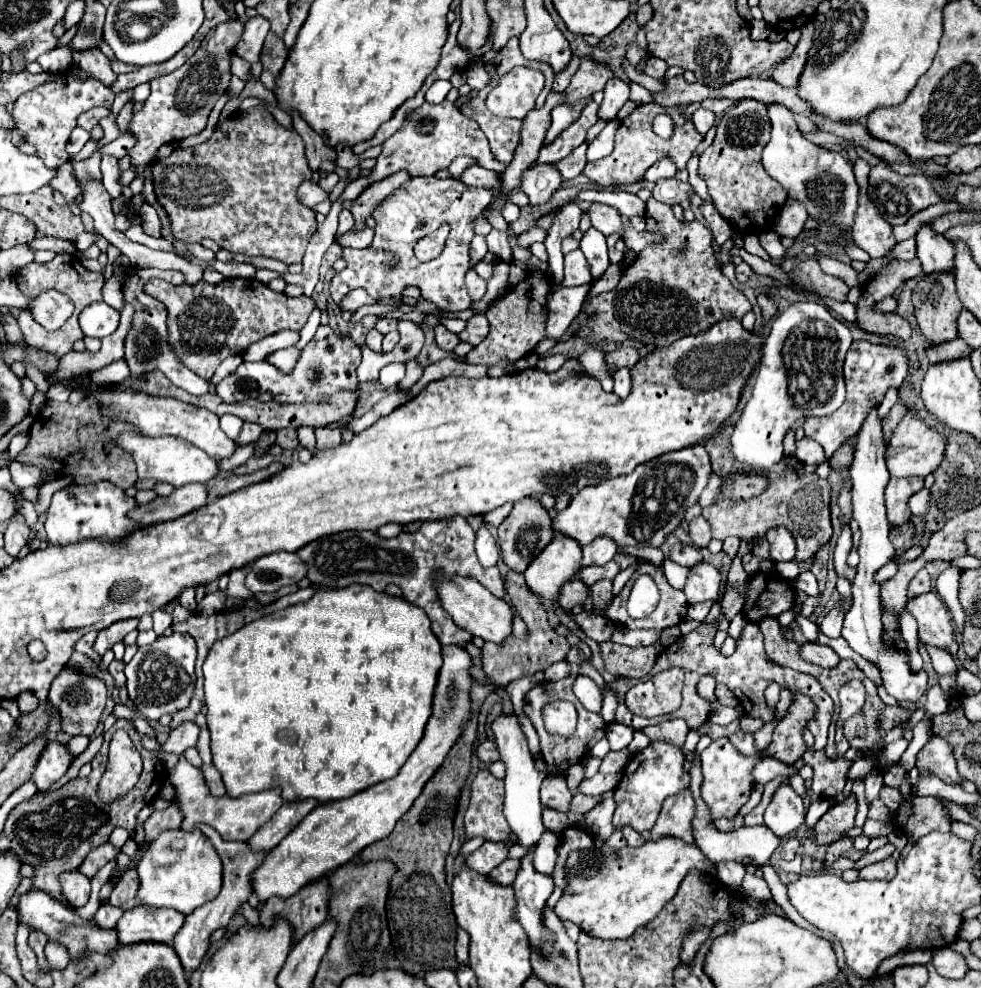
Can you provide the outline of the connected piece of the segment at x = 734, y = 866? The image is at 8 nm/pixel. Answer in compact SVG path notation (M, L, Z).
M720 862L718 868L718 878L722 878L724 884L728 886L742 886L742 880L744 880L744 874L746 874L746 868L738 862Z

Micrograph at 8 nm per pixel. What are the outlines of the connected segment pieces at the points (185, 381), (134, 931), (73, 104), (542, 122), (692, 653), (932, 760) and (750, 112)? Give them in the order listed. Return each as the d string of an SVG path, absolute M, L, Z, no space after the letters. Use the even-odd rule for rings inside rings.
M136 268L126 270L126 284L124 284L122 292L124 292L124 298L136 308L136 316L134 316L132 328L130 328L126 344L124 344L126 346L124 358L126 358L132 374L142 374L142 372L150 372L150 370L158 368L166 374L166 378L172 384L176 384L178 388L182 388L194 396L200 396L200 394L208 392L208 382L202 380L200 376L192 374L188 368L184 368L180 358L172 352L172 348L168 344L168 330L166 330L168 310L164 308L164 304L160 304L160 300L156 300L154 296L146 296L146 292L144 292L144 284L148 282L148 278L154 278L154 276L160 280L166 280L170 284L186 284L186 276L180 270L158 270L158 268L154 268L154 272L152 270L136 270Z
M132 908L118 920L118 940L124 946L138 942L172 942L176 932L184 926L186 914L170 908Z
M62 72L62 74L56 74L54 80L44 82L42 86L36 86L34 90L20 96L14 102L12 116L16 120L16 128L24 132L24 140L36 148L36 156L48 168L54 170L68 160L66 142L72 130L76 128L78 116L96 106L104 106L110 110L112 102L114 102L114 92L104 84L100 84L98 80L94 78L80 80L78 76L68 76L66 72Z
M552 92L546 98L546 104L540 110L528 112L522 126L522 142L516 150L516 156L510 164L510 168L502 174L502 196L490 204L488 210L502 212L504 204L508 204L508 192L520 190L520 174L524 174L532 162L538 156L538 150L546 138L546 132L550 128L550 112L554 106L564 104L564 92Z
M702 622L696 630L692 630L686 636L680 636L670 648L666 648L666 652L658 658L658 662L654 666L654 672L662 672L662 670L668 670L668 668L680 668L684 672L682 706L676 710L674 718L684 718L690 729L696 729L696 727L708 720L708 716L710 716L710 702L704 700L698 694L696 686L698 686L702 676L710 674L710 676L714 676L716 682L724 682L736 694L736 698L746 708L748 716L762 718L764 722L770 722L774 718L774 712L766 708L764 690L770 684L770 680L776 680L780 686L788 686L794 694L804 692L804 694L808 694L816 702L816 716L808 722L808 728L810 728L810 732L816 738L814 748L816 750L824 750L830 718L832 718L832 712L834 712L834 704L832 704L832 698L822 690L820 682L816 682L816 678L812 678L810 674L796 672L792 668L784 668L784 666L778 666L778 664L770 662L770 658L766 656L766 650L764 650L764 636L762 636L762 632L760 632L760 628L756 624L744 626L744 630L742 630L742 634L740 634L740 638L736 642L736 652L732 656L724 656L724 654L720 654L714 648L714 644L712 644L714 634L716 634L716 630L710 628L706 622Z
M932 736L930 742L920 750L920 758L918 758L916 766L920 770L934 772L946 784L960 786L964 782L964 778L960 776L960 772L956 768L956 758L952 754L952 746L940 736Z
M748 98L728 108L726 114L720 116L720 122L716 126L716 138L712 146L700 156L698 166L698 174L706 182L714 206L722 214L722 218L736 224L740 230L750 228L758 234L772 228L772 222L786 202L786 190L782 188L782 184L766 174L760 162L762 148L768 144L772 132L766 110L768 108L764 102Z

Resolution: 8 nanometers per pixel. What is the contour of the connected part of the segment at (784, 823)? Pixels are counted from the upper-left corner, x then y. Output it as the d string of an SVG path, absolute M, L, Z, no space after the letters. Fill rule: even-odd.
M786 782L776 788L772 802L764 812L764 824L780 838L798 830L804 822L804 804L794 788Z

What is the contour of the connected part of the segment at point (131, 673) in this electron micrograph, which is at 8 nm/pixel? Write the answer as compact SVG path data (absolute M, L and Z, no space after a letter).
M188 634L160 636L154 644L138 648L136 656L126 664L126 688L136 710L146 720L158 720L164 714L174 714L190 706L196 688L196 642Z

